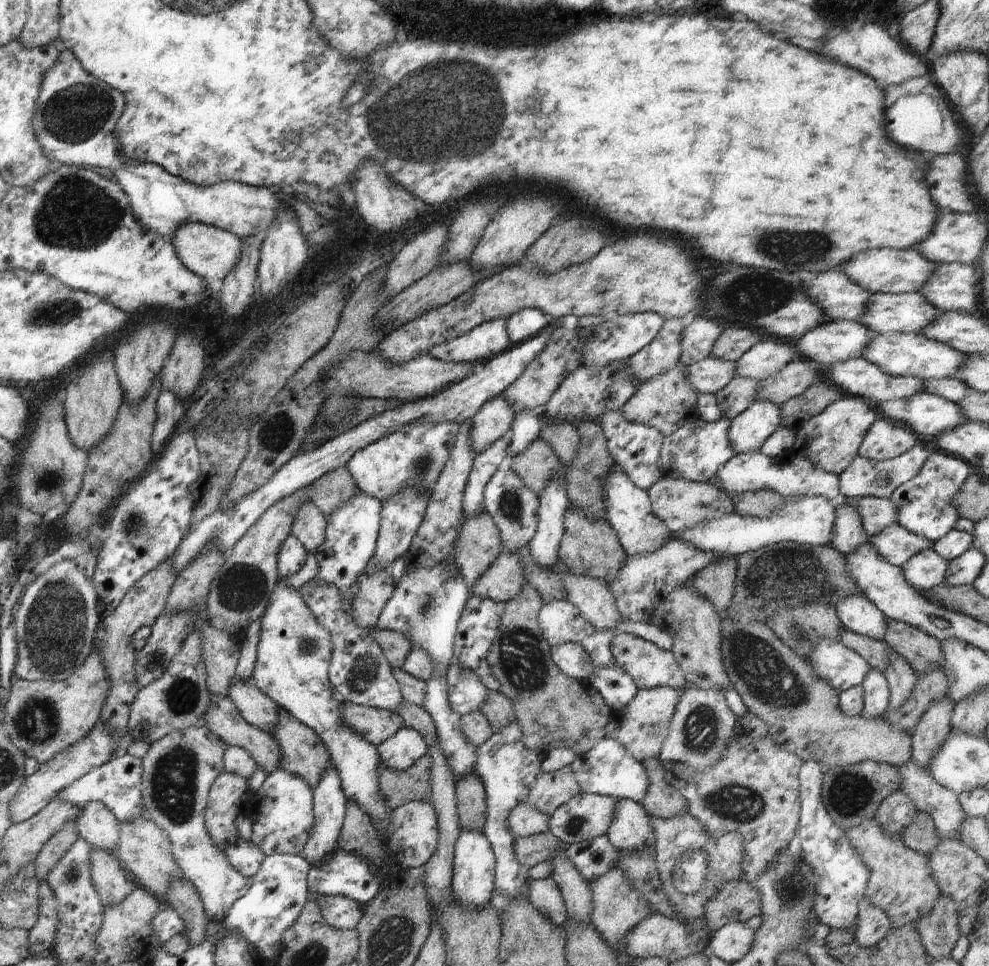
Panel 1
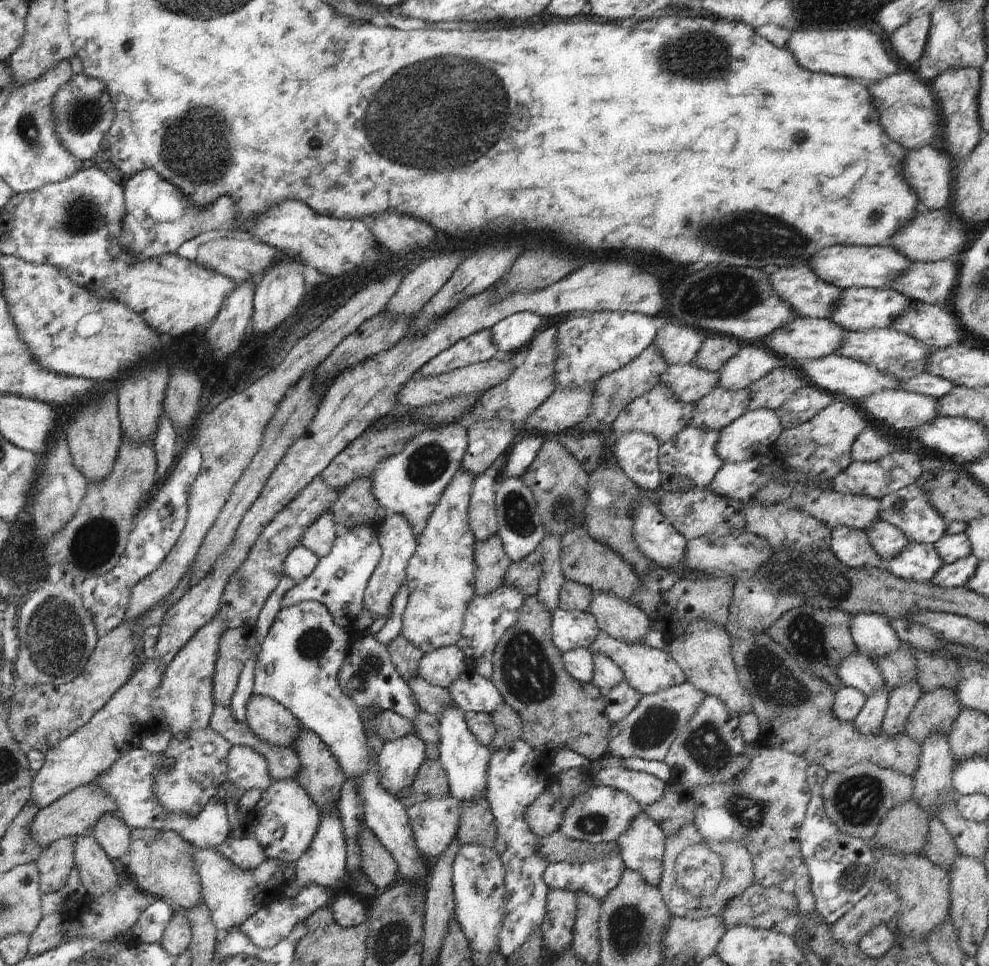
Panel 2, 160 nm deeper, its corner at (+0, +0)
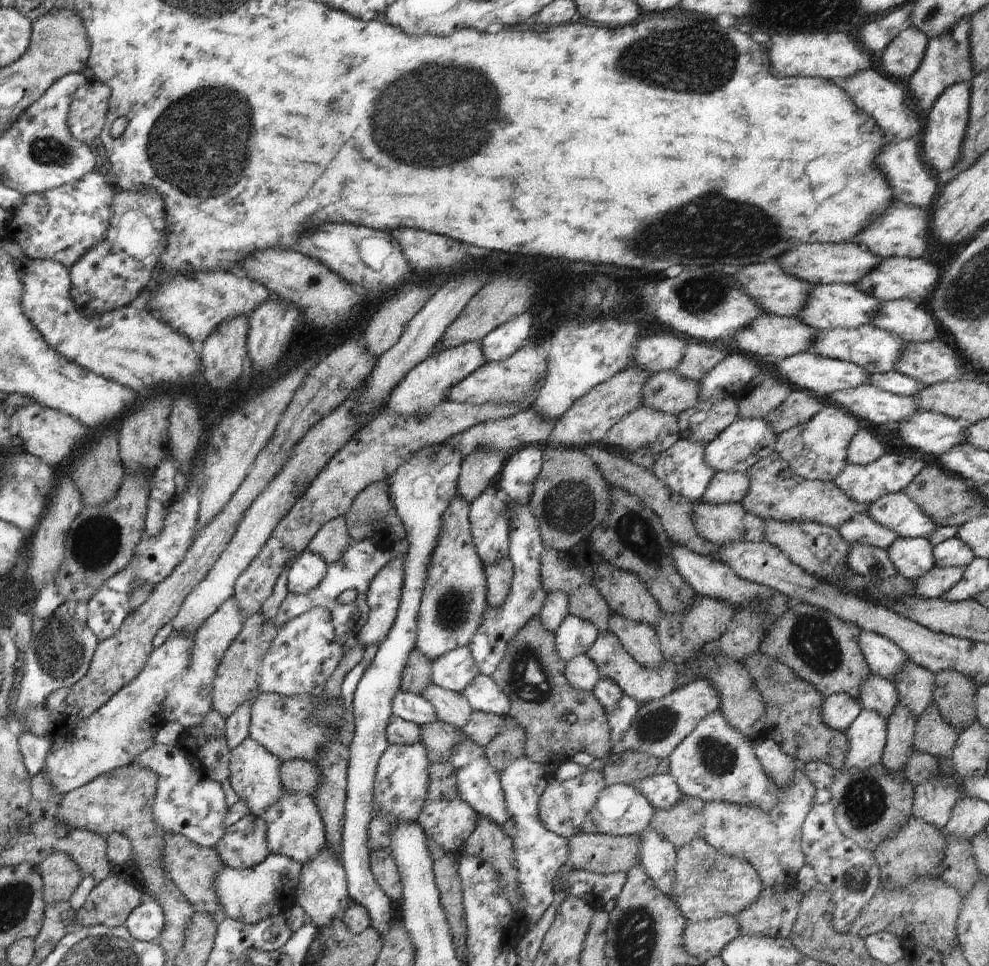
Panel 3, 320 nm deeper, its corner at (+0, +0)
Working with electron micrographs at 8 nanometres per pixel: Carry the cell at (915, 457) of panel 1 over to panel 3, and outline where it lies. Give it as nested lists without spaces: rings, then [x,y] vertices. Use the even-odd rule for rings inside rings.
[[[884,454],[878,460],[867,465],[847,465],[834,478],[833,483],[854,502],[870,505],[882,495],[904,491],[906,486],[920,474],[926,463],[924,461],[902,456],[902,454]]]

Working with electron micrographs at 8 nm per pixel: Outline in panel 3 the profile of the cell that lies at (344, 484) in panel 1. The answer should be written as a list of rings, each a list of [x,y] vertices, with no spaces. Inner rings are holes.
[[[388,481],[369,484],[363,491],[360,491],[344,518],[352,542],[368,539],[376,542],[384,550],[392,550],[394,544],[404,540],[406,536],[401,518],[398,516],[397,510],[389,497]]]

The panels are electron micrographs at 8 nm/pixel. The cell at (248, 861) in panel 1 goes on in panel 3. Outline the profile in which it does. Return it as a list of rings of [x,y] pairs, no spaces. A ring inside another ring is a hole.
[[[248,813],[232,826],[226,827],[224,836],[214,847],[226,867],[245,869],[256,866],[271,853],[267,843],[267,824],[262,817]]]

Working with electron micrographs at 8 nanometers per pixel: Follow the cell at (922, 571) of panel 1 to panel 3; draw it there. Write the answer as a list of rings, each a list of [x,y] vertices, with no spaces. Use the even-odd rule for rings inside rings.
[[[896,537],[887,551],[898,574],[915,581],[935,566],[933,548],[925,538]]]

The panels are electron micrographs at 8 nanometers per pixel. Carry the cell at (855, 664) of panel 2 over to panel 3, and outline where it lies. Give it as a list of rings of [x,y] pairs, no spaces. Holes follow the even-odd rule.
[[[872,672],[862,683],[858,701],[862,708],[877,712],[885,719],[891,715],[894,707],[900,702],[895,684]]]

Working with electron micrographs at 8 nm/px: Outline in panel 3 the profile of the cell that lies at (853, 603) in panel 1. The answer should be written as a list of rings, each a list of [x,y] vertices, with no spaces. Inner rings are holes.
[[[861,631],[859,647],[874,675],[894,682],[909,658],[889,638],[876,633]]]

